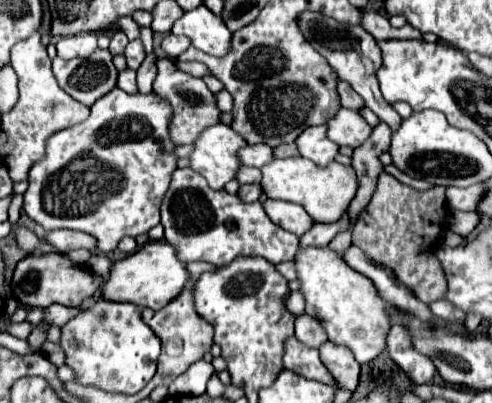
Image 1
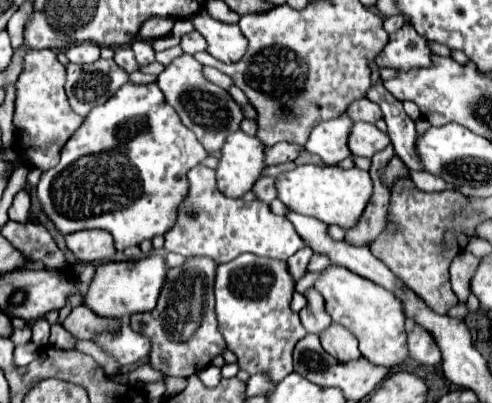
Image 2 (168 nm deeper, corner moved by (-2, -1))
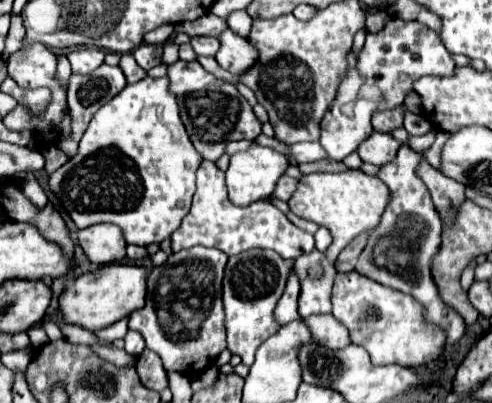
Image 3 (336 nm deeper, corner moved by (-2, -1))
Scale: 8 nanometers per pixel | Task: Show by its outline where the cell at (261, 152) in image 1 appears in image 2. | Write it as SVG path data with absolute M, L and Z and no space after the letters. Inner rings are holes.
M280 142L280 144L274 144L264 150L264 162L266 162L266 166L284 164L284 162L294 160L300 150L302 150L302 146L296 146L290 142Z

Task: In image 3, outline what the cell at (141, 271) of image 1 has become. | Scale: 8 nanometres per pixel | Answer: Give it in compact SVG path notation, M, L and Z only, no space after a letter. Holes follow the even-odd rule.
M110 264L100 268L98 272L82 274L76 280L68 282L58 298L58 310L64 322L78 324L90 332L102 330L122 318L126 318L132 310L144 306L146 298L146 276L148 272L140 266L128 264Z

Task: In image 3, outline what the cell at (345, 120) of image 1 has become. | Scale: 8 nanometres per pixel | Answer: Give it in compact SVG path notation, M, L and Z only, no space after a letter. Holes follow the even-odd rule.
M374 132L372 138L368 138L368 142L360 144L358 154L360 154L362 162L384 166L396 158L398 148L400 148L400 144L390 134Z

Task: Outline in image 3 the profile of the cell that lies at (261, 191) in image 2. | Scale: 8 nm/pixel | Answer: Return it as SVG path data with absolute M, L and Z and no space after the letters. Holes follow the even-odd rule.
M284 176L280 178L280 182L276 184L276 190L274 190L274 198L280 198L284 202L288 202L292 198L292 194L296 192L296 186L298 186L298 180L292 178L292 176Z

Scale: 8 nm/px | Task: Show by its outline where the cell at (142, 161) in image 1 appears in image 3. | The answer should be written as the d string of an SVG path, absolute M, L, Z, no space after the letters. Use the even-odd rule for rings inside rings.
M146 76L136 84L128 84L94 114L80 140L76 156L50 174L48 184L78 228L88 228L100 222L118 224L124 230L128 244L148 246L170 238L170 234L180 226L184 214L188 214L196 188L194 170L200 162L202 158L196 154L196 148L180 120L176 96L170 92L170 80Z

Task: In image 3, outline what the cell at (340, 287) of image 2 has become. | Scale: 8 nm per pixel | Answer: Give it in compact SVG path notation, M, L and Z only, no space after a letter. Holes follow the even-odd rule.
M338 272L332 290L332 306L332 316L348 328L352 344L366 348L376 366L398 364L416 368L434 362L444 352L446 334L440 326L426 322L420 302L358 272Z

